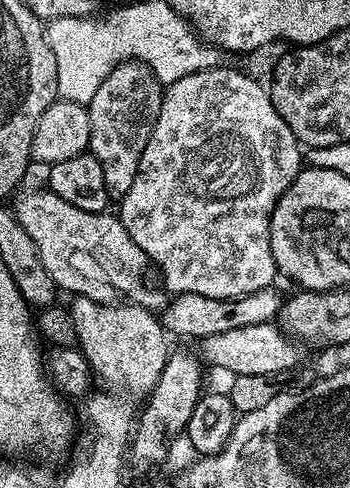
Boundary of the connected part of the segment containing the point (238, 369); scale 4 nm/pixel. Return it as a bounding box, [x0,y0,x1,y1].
[199,322,298,376]

